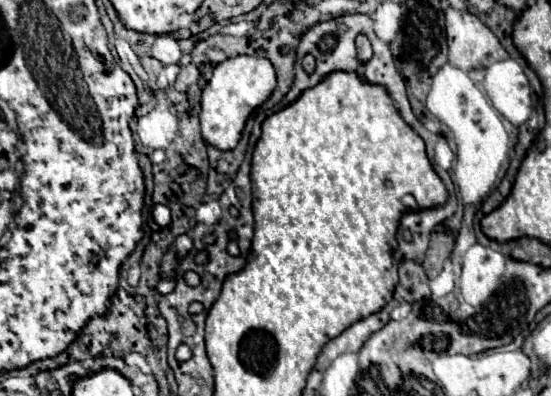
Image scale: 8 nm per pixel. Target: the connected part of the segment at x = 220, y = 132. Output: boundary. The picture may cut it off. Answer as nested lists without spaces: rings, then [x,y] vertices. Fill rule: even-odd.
[[[234,56],[226,58],[214,68],[212,78],[202,90],[200,128],[202,138],[218,150],[232,150],[242,134],[250,112],[260,106],[276,88],[276,72],[270,60],[260,56]]]

